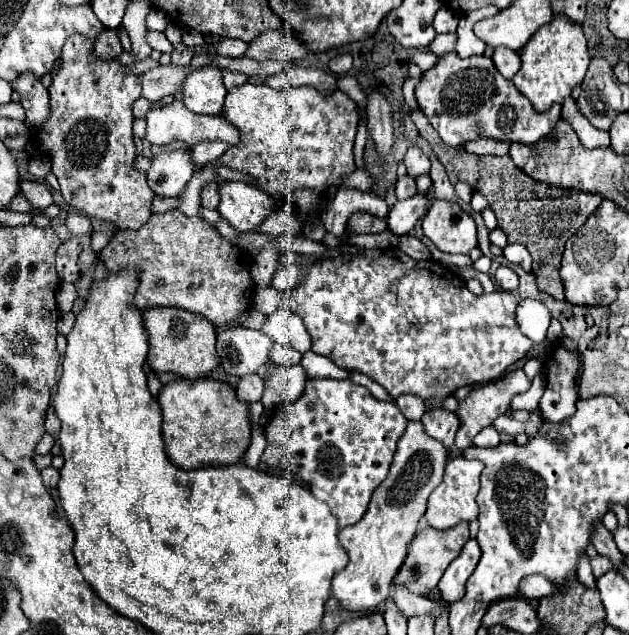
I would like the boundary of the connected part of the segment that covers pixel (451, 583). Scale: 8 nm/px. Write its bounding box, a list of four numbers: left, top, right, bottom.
[437,539,481,603]

